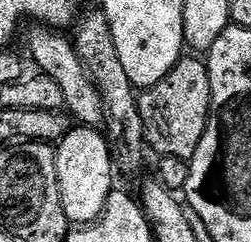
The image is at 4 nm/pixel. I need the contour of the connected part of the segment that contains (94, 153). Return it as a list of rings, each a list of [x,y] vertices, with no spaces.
[[[77,124],[60,142],[56,143],[55,149],[63,212],[69,217],[70,223],[87,226],[105,211],[107,200],[115,189],[113,182],[115,155],[111,143],[100,129]]]

